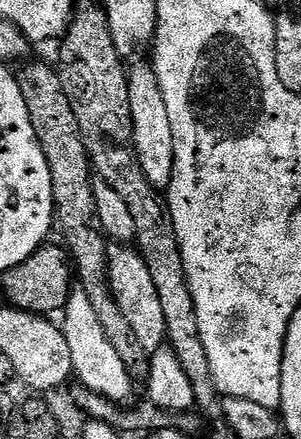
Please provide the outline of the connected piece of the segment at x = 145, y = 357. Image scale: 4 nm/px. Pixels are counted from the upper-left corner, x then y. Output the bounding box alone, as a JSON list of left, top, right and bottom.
[17,62,152,380]

